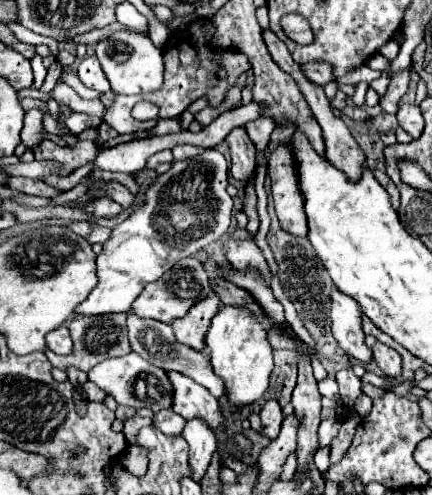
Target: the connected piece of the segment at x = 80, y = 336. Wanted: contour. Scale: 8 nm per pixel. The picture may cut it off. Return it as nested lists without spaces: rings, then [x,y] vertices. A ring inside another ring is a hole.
[[[105,314],[105,316],[75,316],[69,324],[71,330],[71,338],[73,338],[73,352],[67,356],[57,356],[49,349],[44,354],[49,358],[49,362],[61,370],[75,366],[83,372],[89,372],[95,364],[107,360],[107,358],[117,358],[117,356],[125,356],[131,352],[129,348],[129,338],[127,338],[127,314]]]

